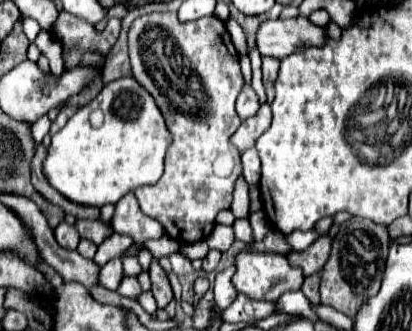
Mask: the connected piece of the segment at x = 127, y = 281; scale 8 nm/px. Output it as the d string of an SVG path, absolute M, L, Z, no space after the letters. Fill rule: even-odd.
M124 275L116 291L118 291L120 295L130 297L130 299L134 299L134 301L136 301L136 299L138 299L138 295L142 293L142 287L140 287L140 283L138 283L138 279L136 279L136 277L128 277L128 275Z

